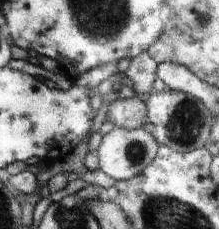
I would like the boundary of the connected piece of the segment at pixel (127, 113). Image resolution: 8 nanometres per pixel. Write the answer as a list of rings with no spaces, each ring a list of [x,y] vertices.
[[[137,96],[128,99],[116,97],[114,101],[109,102],[108,126],[134,130],[145,125],[148,118],[148,109],[145,102]]]

